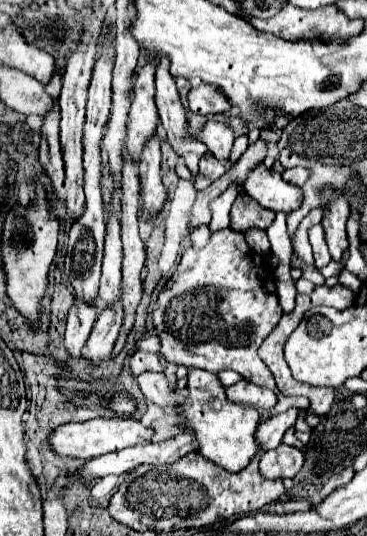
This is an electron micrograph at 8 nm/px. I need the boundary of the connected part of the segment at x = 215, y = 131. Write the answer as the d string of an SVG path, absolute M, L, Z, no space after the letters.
M208 120L202 126L202 130L196 134L196 140L200 140L202 144L206 144L208 150L218 160L228 160L230 150L232 150L232 142L234 142L234 134L232 134L232 130L224 122Z

